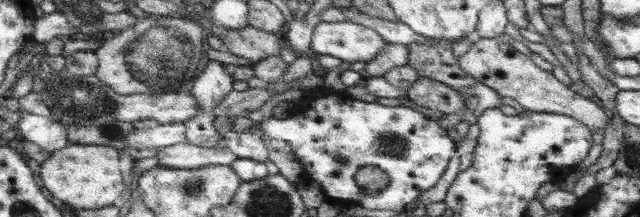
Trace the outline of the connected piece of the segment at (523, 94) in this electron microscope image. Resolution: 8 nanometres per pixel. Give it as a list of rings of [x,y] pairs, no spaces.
[[[480,38],[472,44],[467,53],[457,59],[459,66],[468,75],[493,88],[499,95],[516,100],[527,111],[571,115],[571,118],[586,123],[593,132],[597,129],[603,130],[610,122],[611,114],[606,109],[575,93],[552,72],[537,67],[530,56],[514,50],[510,44],[501,42],[499,38]]]

